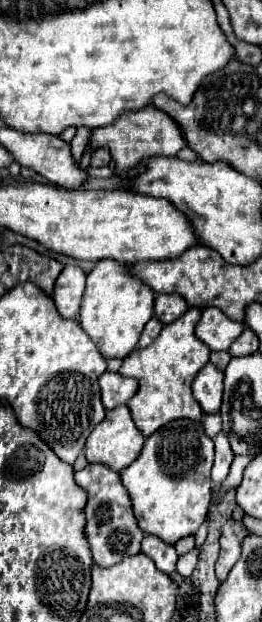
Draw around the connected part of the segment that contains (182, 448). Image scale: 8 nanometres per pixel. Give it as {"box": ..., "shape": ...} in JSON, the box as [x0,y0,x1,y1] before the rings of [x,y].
{"box":[121,420,213,544],"shape":[[[173,420],[151,434],[139,458],[121,472],[139,528],[167,544],[193,536],[205,522],[211,504],[211,466],[213,442],[199,420]]]}

